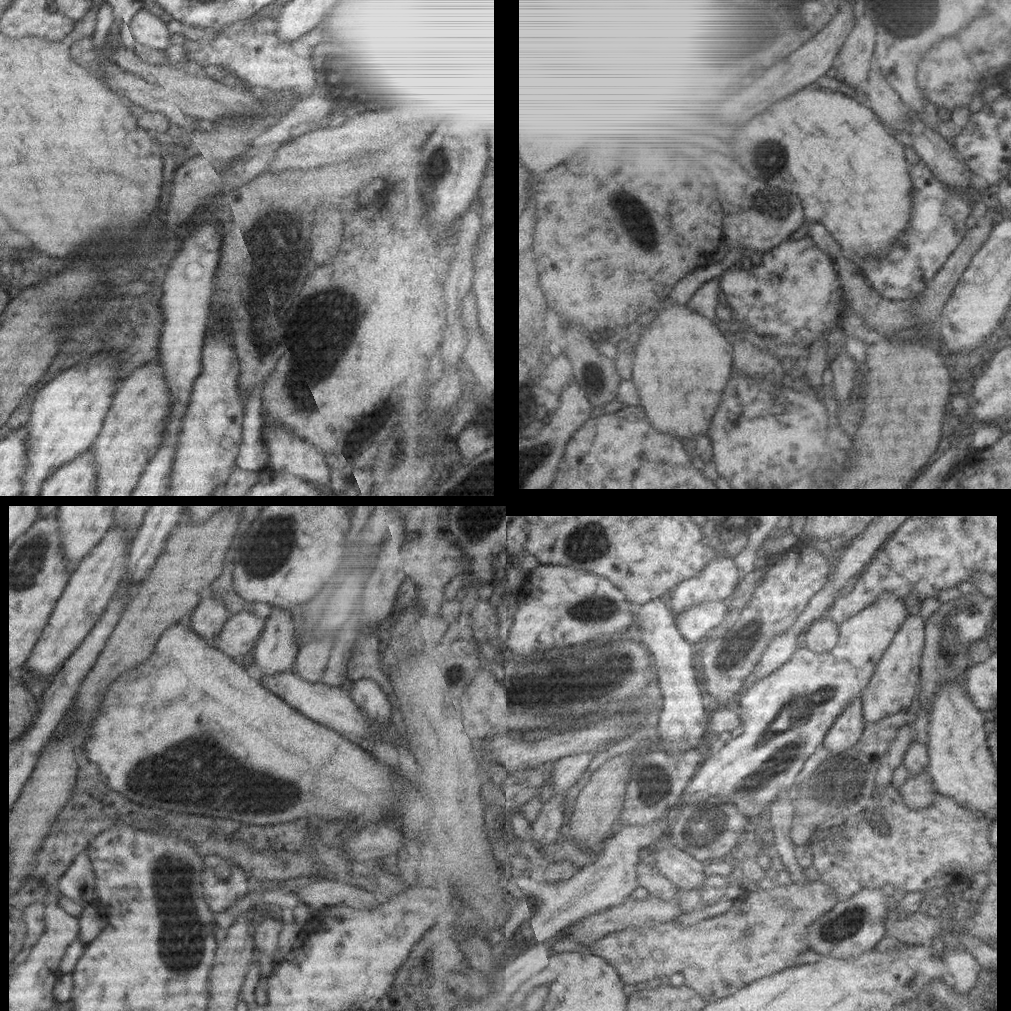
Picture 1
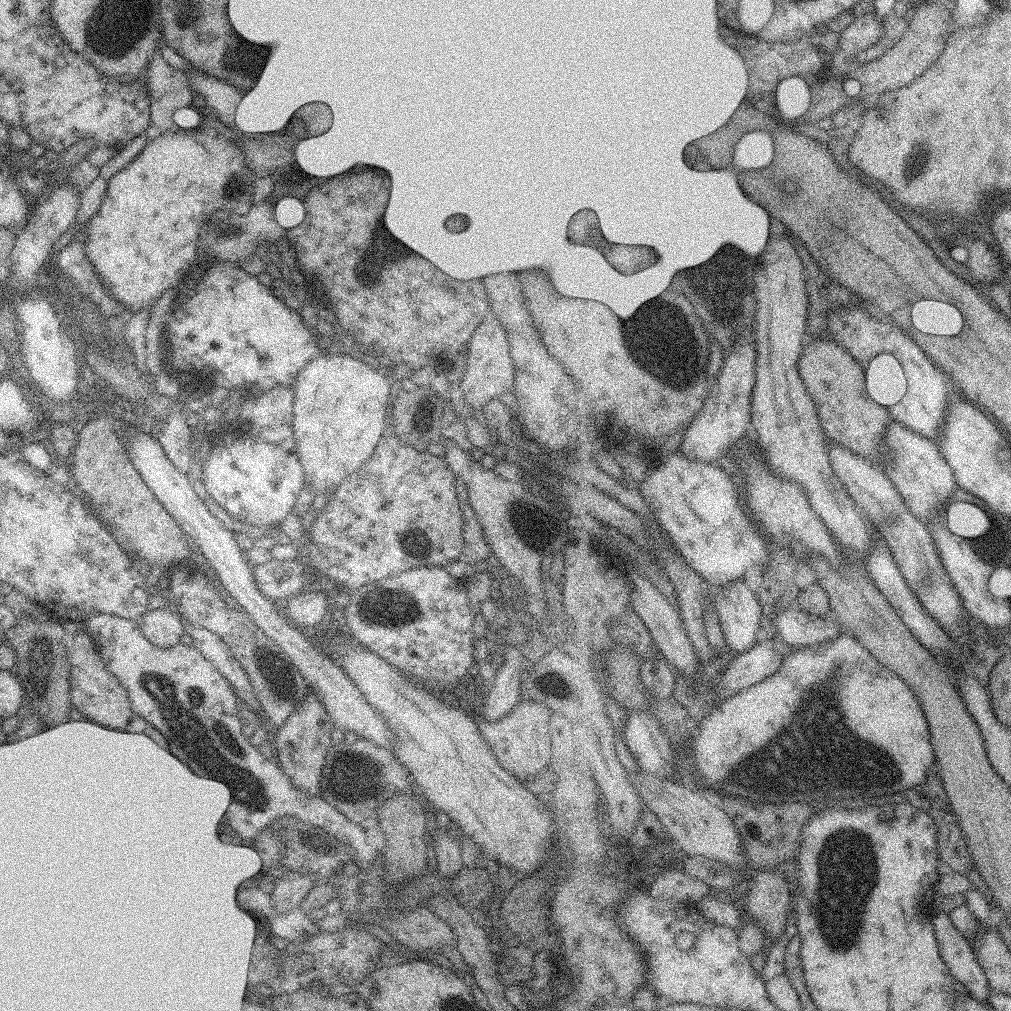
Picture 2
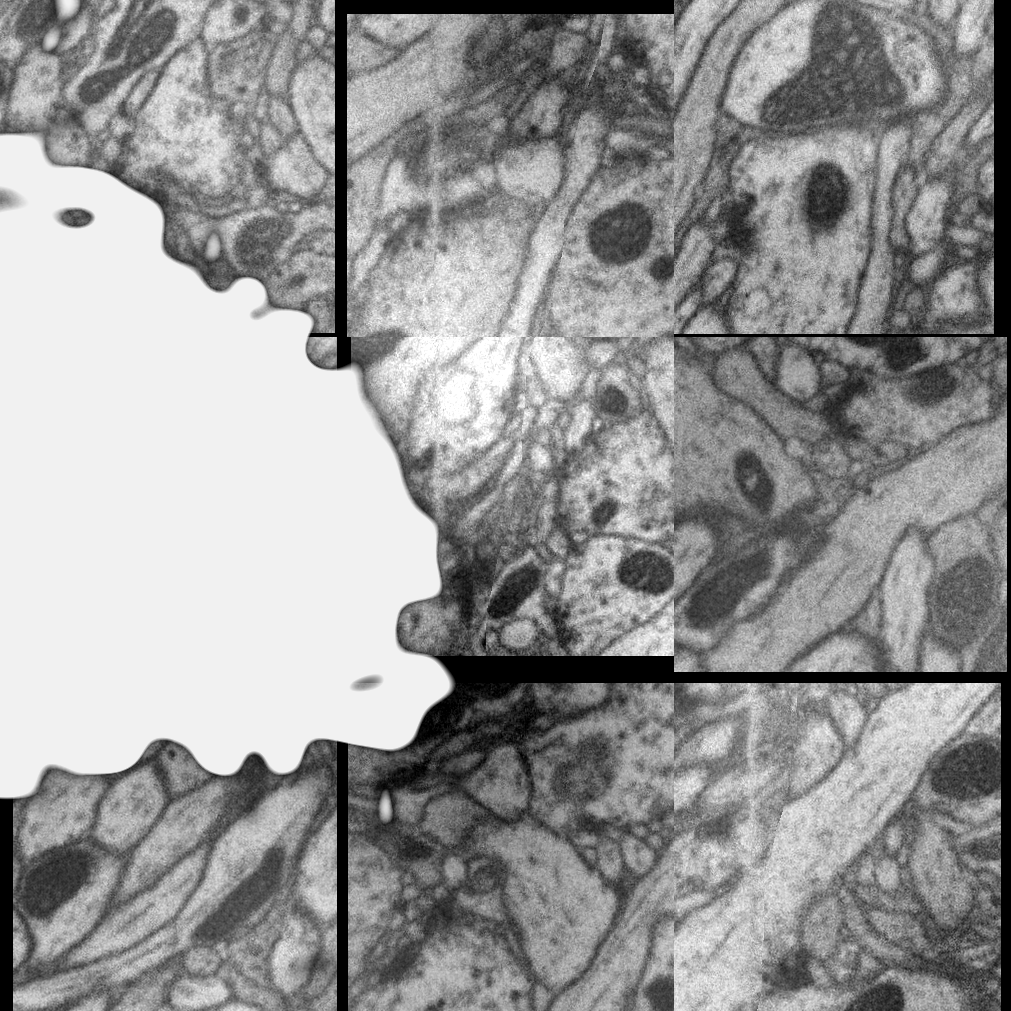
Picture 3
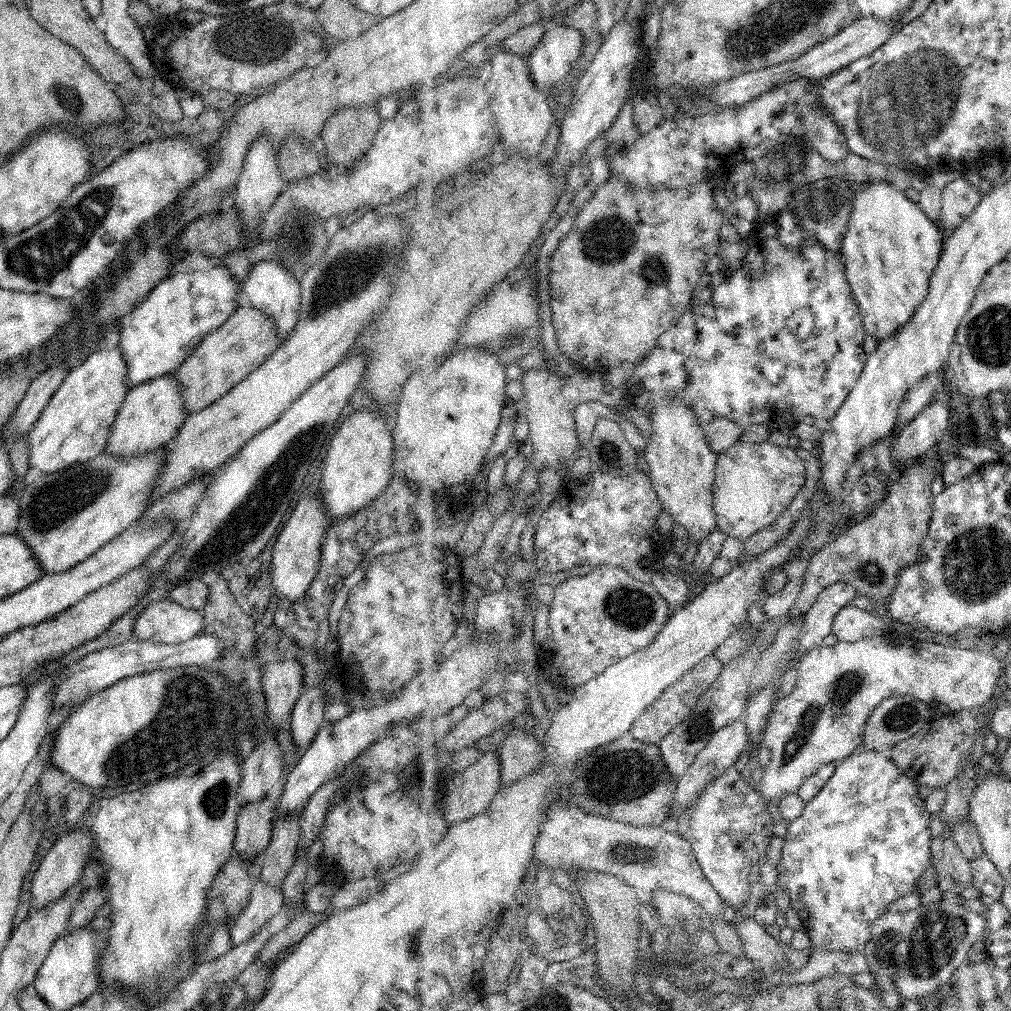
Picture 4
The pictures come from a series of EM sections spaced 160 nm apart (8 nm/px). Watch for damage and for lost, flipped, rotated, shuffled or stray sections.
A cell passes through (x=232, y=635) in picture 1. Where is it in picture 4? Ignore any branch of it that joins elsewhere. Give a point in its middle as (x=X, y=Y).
(x=163, y=622)

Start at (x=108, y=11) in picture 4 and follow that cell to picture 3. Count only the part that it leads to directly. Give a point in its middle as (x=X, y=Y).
(x=798, y=377)

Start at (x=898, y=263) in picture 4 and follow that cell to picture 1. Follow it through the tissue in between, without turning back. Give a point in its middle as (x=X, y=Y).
(x=854, y=176)

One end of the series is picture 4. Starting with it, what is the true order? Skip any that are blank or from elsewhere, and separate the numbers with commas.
4, 3, 2, 1

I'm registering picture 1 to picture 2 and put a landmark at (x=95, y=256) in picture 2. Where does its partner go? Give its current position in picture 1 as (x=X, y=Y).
(x=924, y=228)

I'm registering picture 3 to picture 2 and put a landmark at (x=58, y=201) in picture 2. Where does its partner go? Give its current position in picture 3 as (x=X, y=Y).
(x=628, y=867)

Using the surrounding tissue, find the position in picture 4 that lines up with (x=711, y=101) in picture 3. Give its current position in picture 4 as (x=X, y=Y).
(x=57, y=762)

